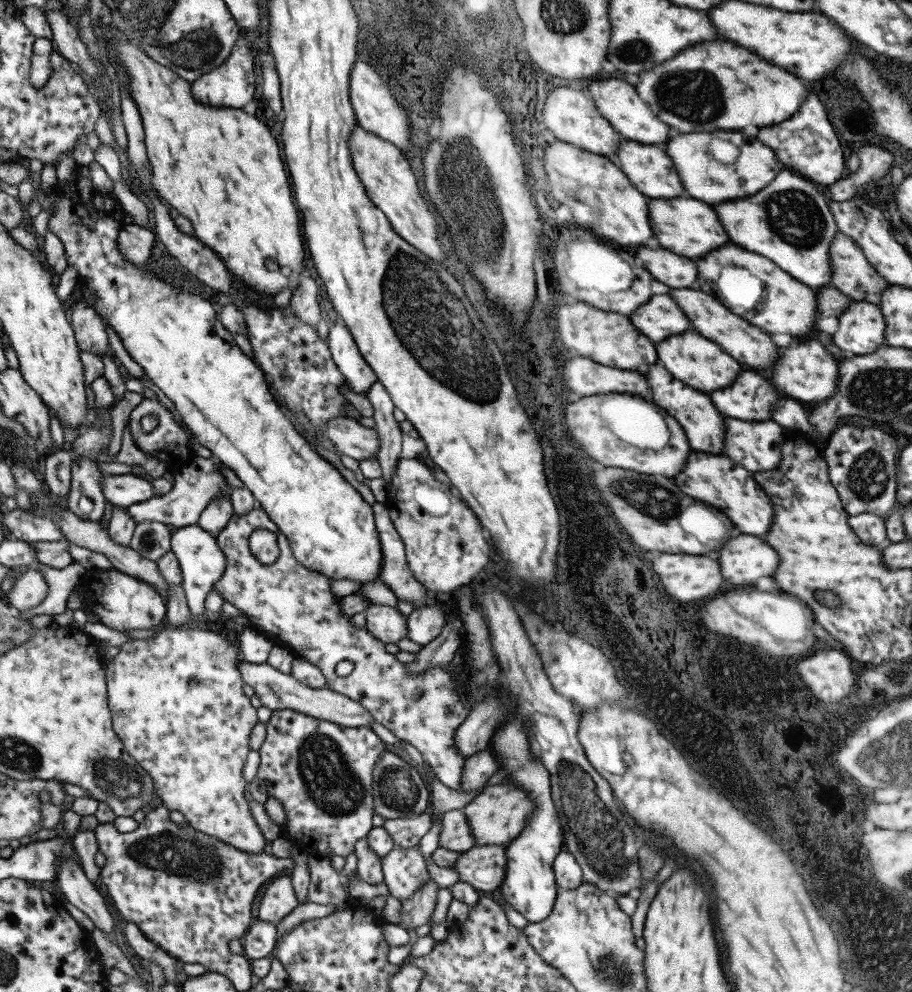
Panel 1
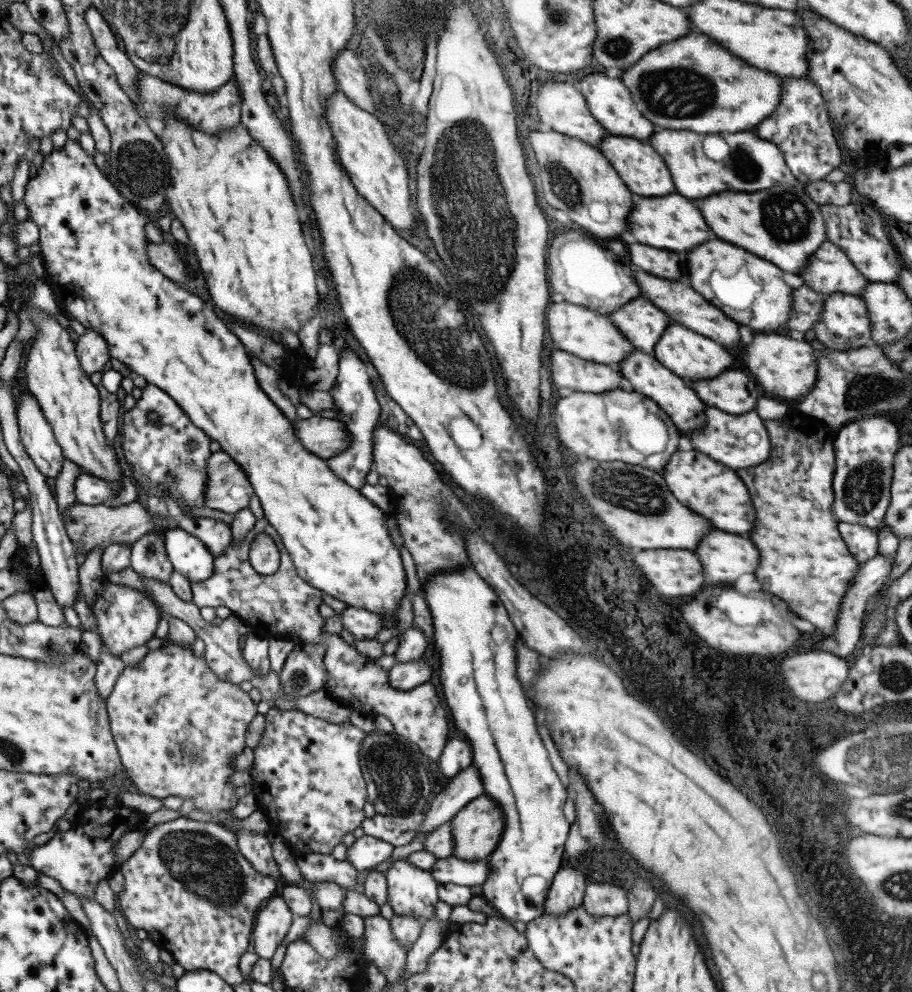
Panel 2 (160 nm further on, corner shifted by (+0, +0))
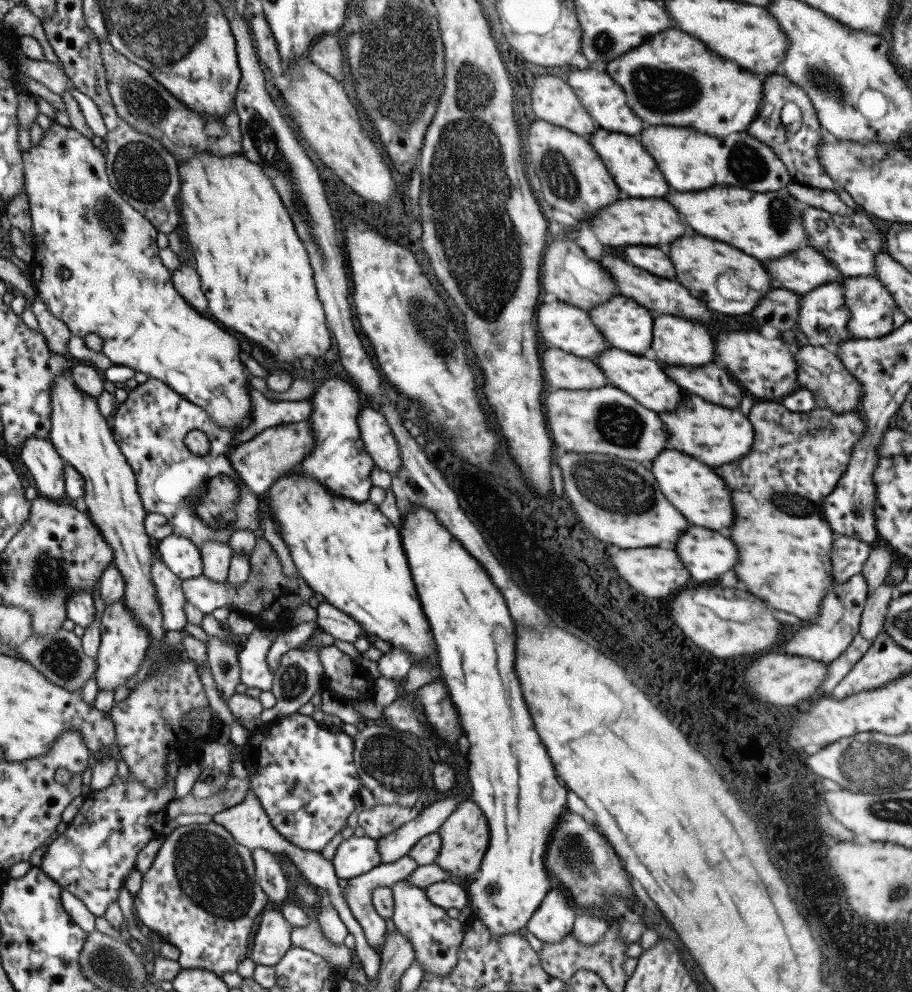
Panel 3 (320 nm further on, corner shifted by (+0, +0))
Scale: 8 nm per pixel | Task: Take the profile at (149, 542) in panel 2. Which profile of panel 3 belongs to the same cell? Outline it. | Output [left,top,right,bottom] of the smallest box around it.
[150,551,186,631]

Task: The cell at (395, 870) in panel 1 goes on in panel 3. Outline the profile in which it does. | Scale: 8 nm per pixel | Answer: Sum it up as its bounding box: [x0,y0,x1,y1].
[390,880,465,974]

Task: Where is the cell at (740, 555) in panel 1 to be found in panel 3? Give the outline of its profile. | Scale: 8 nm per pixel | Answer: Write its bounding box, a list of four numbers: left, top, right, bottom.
[673,526,737,580]

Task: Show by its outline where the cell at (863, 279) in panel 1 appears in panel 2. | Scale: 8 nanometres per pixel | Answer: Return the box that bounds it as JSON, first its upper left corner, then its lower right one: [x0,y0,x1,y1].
[798,240,869,296]

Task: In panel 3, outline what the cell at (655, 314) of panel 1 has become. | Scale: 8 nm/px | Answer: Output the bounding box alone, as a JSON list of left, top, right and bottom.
[587,296,652,354]

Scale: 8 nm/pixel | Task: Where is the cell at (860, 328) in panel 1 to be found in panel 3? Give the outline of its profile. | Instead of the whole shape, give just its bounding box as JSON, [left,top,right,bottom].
[797,282,854,352]

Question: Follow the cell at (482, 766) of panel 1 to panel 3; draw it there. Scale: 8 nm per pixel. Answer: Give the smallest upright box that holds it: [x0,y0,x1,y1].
[376,793,463,864]

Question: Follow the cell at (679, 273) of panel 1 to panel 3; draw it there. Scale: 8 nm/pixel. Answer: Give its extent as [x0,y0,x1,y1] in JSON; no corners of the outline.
[623,246,673,278]

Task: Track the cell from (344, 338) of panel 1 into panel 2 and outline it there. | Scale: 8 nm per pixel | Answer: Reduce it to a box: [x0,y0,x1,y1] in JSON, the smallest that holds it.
[324,349,380,490]

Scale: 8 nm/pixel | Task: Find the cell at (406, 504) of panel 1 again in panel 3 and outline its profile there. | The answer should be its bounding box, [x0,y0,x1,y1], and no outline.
[357,408,402,477]

